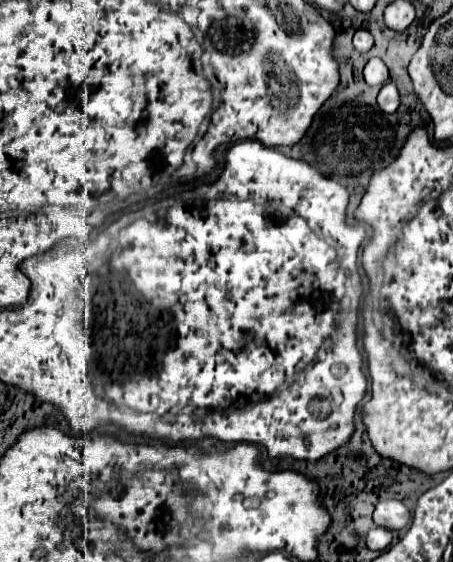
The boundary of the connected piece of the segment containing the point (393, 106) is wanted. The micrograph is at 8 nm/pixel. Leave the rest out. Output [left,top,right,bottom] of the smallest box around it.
[378,83,400,113]

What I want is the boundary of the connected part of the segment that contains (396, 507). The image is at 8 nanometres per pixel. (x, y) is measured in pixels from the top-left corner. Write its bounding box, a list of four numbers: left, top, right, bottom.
[374,499,410,531]

